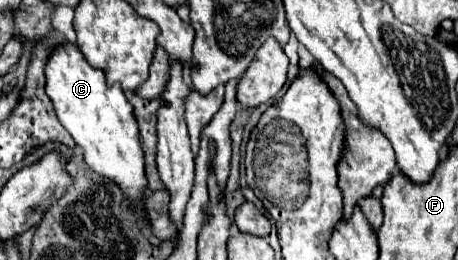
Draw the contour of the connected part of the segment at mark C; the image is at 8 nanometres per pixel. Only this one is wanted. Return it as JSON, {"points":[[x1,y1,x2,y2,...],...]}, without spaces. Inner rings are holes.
{"points":[[67,43,61,45,53,51,53,55,49,57,49,63,45,67,45,75,47,75,47,95,55,105,55,113,61,121,61,125,71,133,71,137,75,139,75,143,83,149,83,157,85,163,99,175,103,175,105,179,111,179,125,195,125,201,139,225,141,231,151,229,151,223,147,221,147,209,143,205,143,201,147,199,147,175,145,175,145,153,141,147,141,139,139,139,139,125,137,119,133,115,133,107,131,103,125,99,123,89,119,85,109,87,105,81,105,73,99,69,93,69,83,53,77,49,75,43]]}

